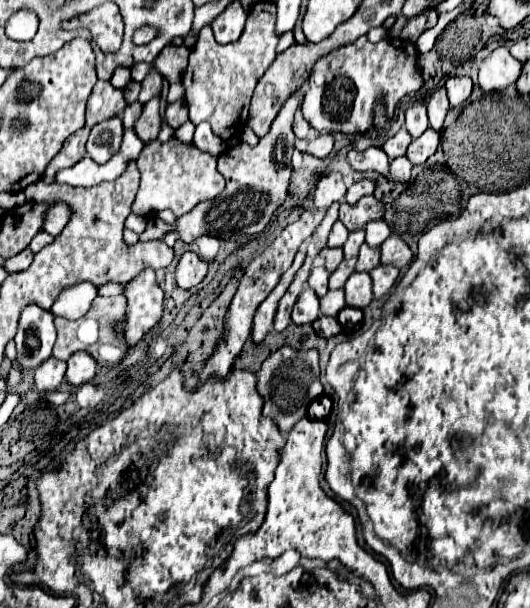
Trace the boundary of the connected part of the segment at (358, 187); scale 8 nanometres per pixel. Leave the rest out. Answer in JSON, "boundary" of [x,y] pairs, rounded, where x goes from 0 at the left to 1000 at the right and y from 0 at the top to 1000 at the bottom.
{"boundary":[[[685,293],[685,296],[674,296],[666,299],[658,309],[655,309],[655,319],[651,319],[651,332],[655,336],[670,336],[677,326],[692,322],[692,319],[704,319],[704,299]]]}

